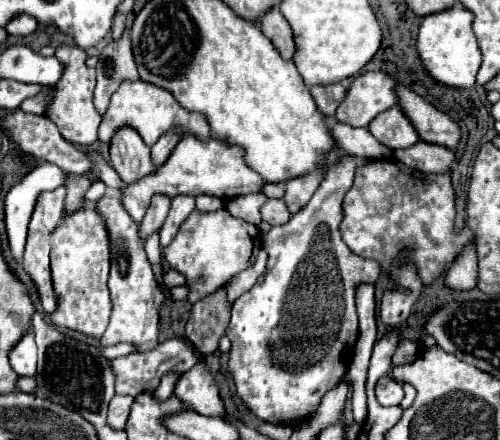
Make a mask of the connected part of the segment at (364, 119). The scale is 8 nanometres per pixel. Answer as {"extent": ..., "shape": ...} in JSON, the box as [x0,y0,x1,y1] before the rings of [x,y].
{"extent":[337,71,397,127],"shape":[[[367,71],[353,81],[345,101],[337,109],[337,121],[351,127],[367,127],[375,115],[397,101],[397,81],[383,71]]]}

